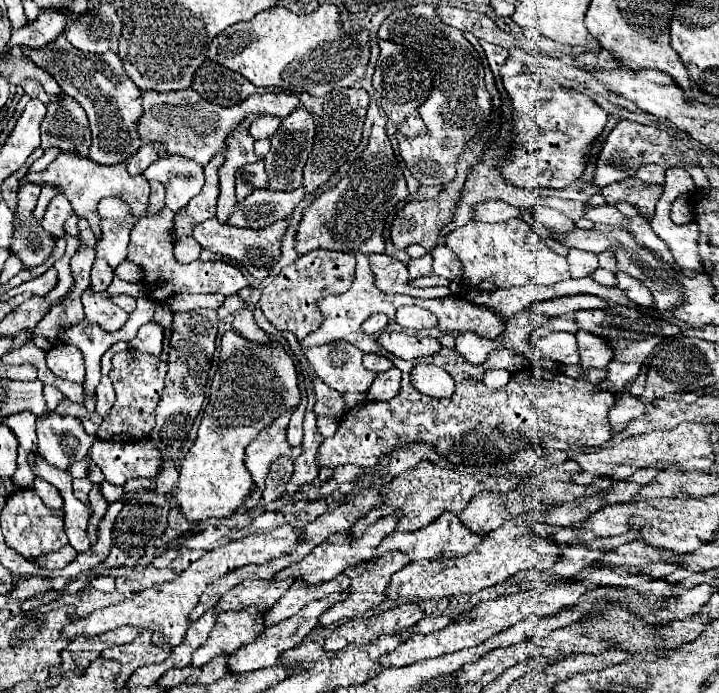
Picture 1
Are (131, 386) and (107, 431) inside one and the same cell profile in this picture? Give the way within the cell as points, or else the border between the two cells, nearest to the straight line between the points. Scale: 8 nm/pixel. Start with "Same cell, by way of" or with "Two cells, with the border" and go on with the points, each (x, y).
Same cell, by way of (115, 410)

